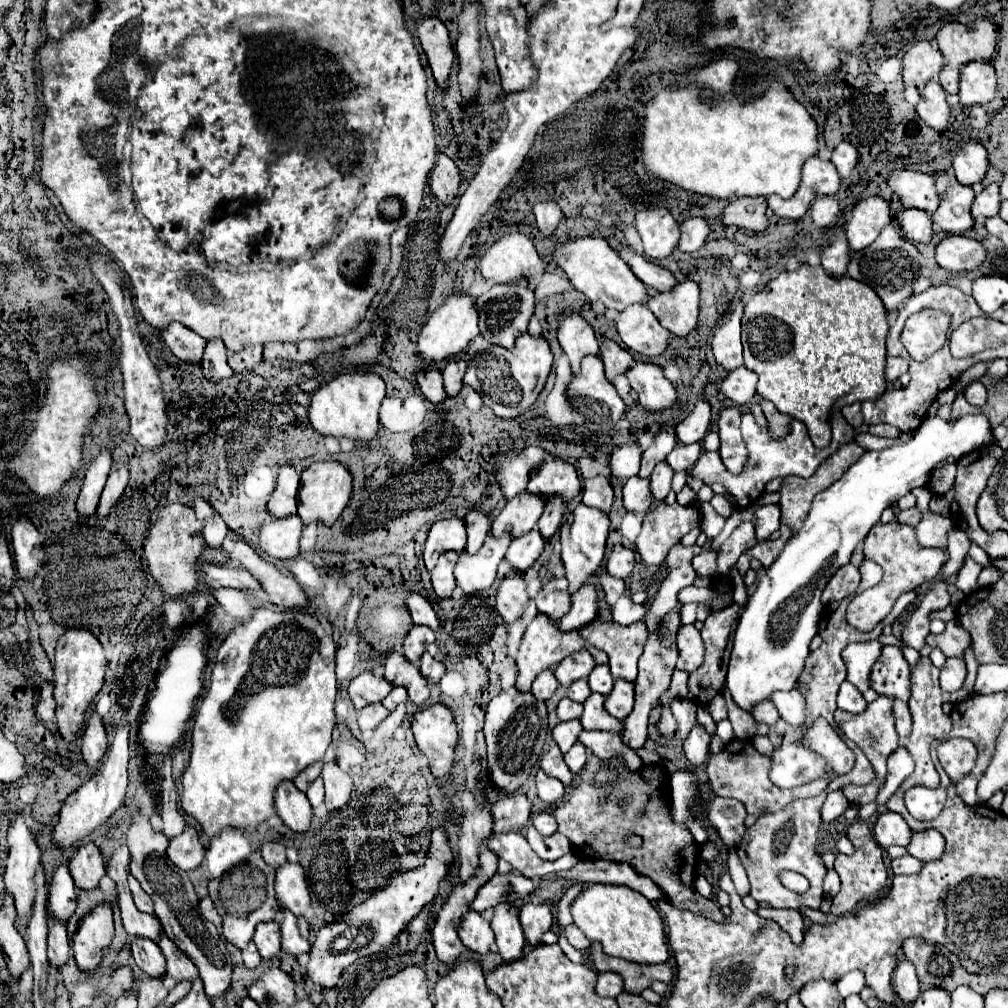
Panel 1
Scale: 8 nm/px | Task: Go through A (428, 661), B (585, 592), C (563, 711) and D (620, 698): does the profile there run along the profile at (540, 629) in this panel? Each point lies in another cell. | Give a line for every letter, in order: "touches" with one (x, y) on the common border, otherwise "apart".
A: apart
B: touches (566, 631)
C: apart
D: apart

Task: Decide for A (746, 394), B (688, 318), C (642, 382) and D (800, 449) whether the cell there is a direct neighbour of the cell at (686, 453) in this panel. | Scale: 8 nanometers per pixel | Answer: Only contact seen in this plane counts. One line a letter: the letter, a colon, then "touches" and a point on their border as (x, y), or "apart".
A: apart
B: apart
C: apart
D: touches (696, 460)

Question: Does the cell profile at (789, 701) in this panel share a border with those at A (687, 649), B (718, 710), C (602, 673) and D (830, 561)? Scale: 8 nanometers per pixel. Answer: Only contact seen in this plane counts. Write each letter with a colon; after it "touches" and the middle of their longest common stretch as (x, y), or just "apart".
A: apart
B: apart
C: apart
D: touches (781, 690)

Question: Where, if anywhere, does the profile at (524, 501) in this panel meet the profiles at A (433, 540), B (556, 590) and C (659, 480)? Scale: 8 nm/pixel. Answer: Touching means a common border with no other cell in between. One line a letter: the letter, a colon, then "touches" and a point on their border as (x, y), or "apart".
A: apart
B: apart
C: apart

